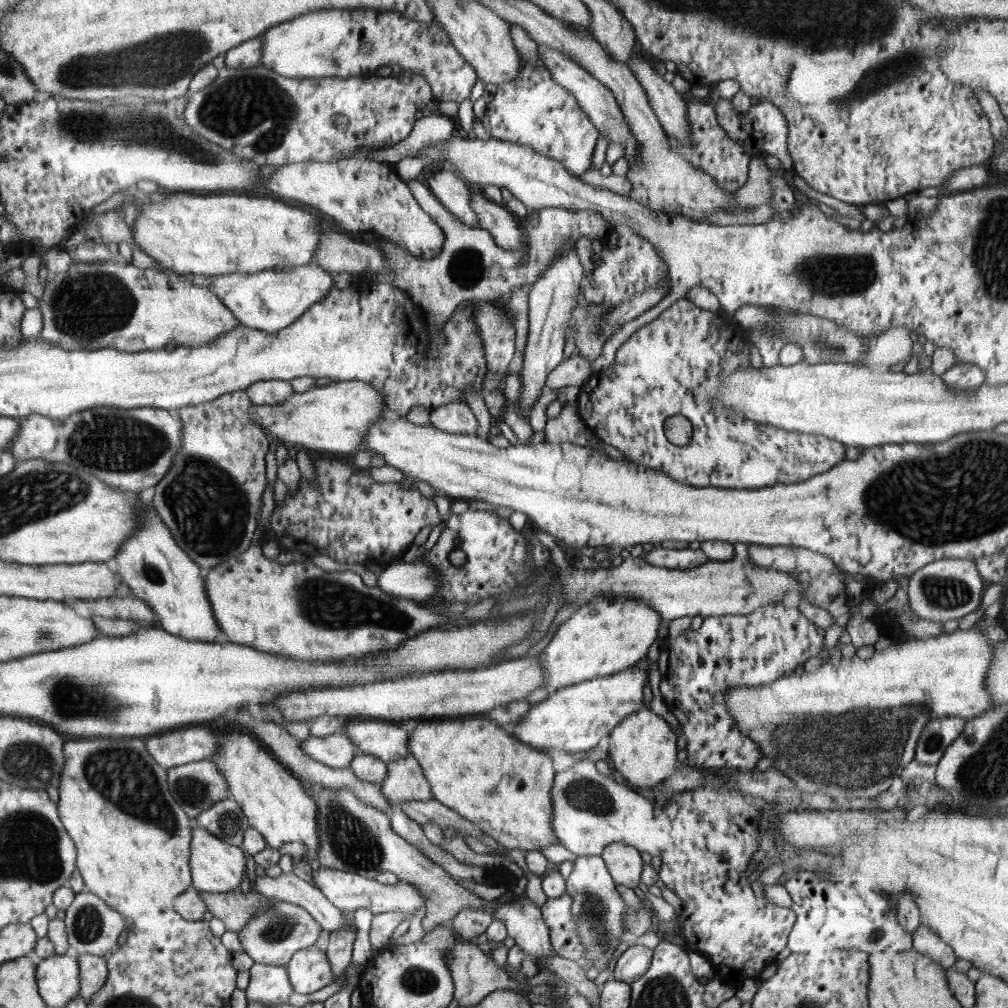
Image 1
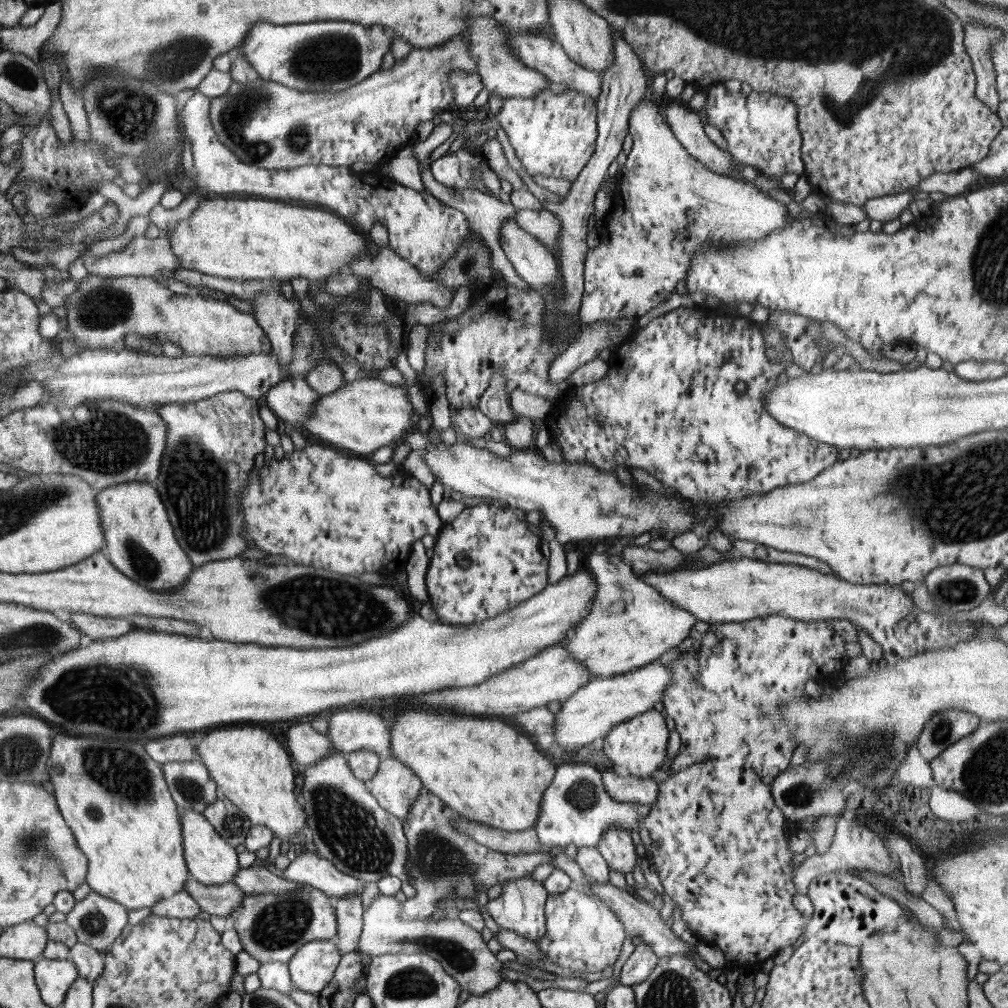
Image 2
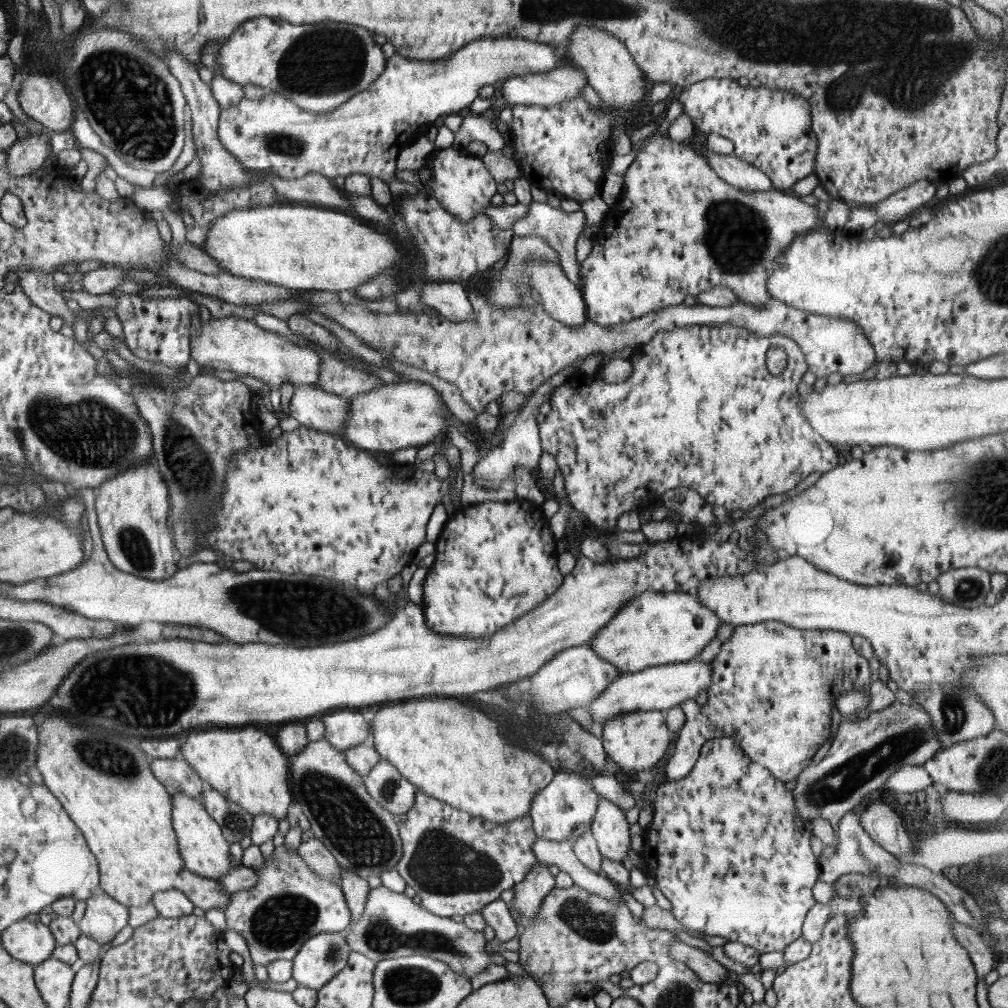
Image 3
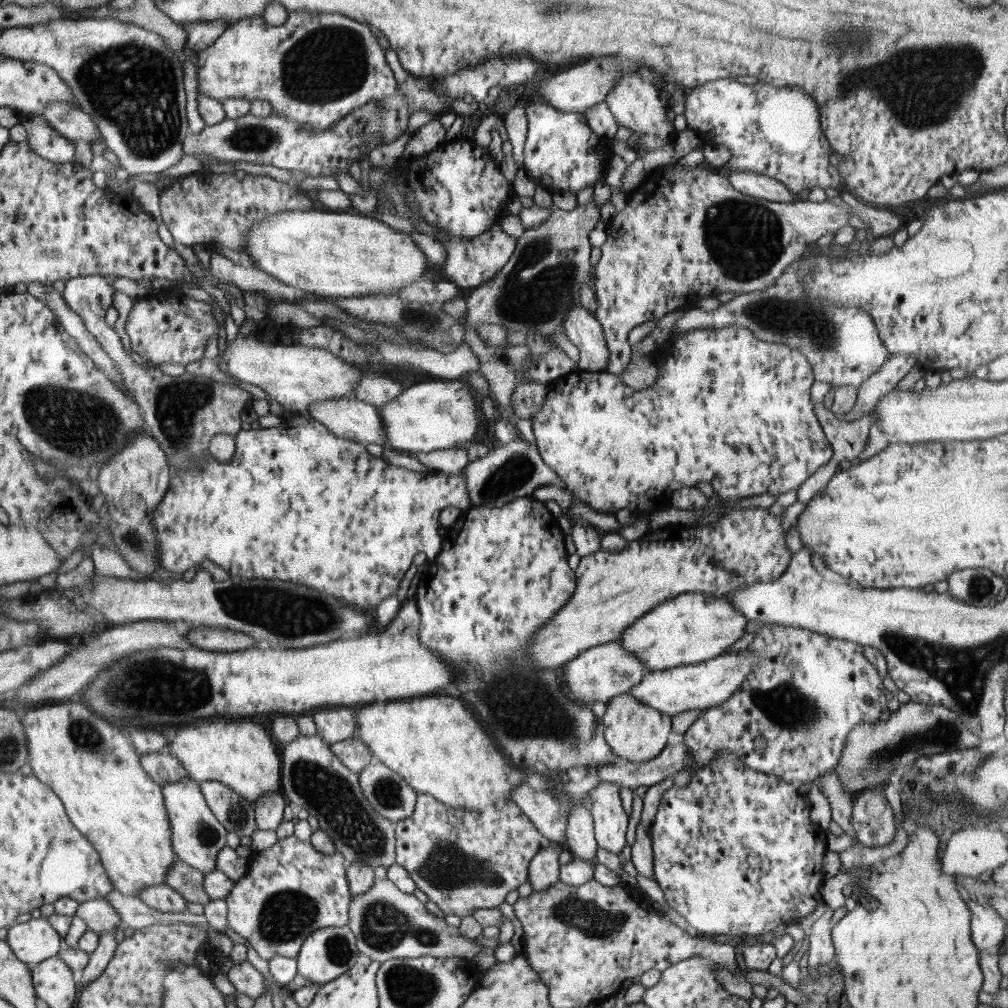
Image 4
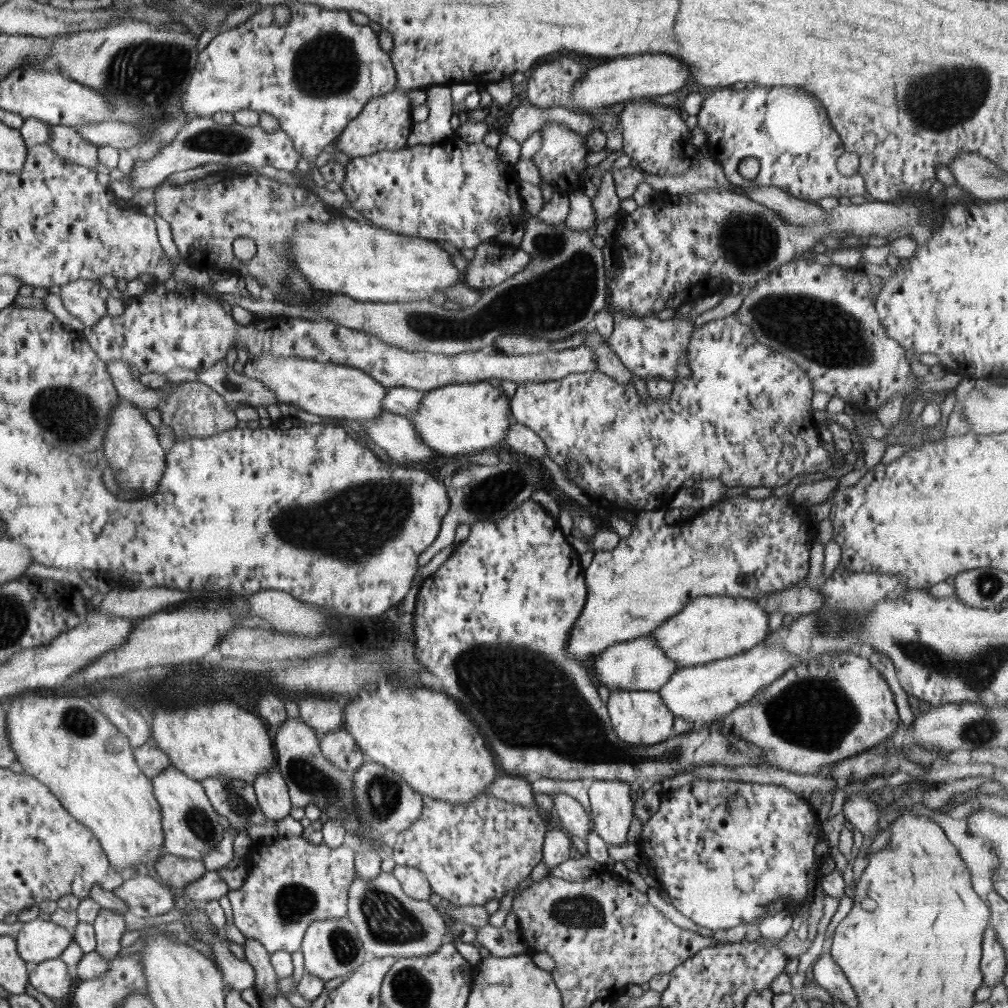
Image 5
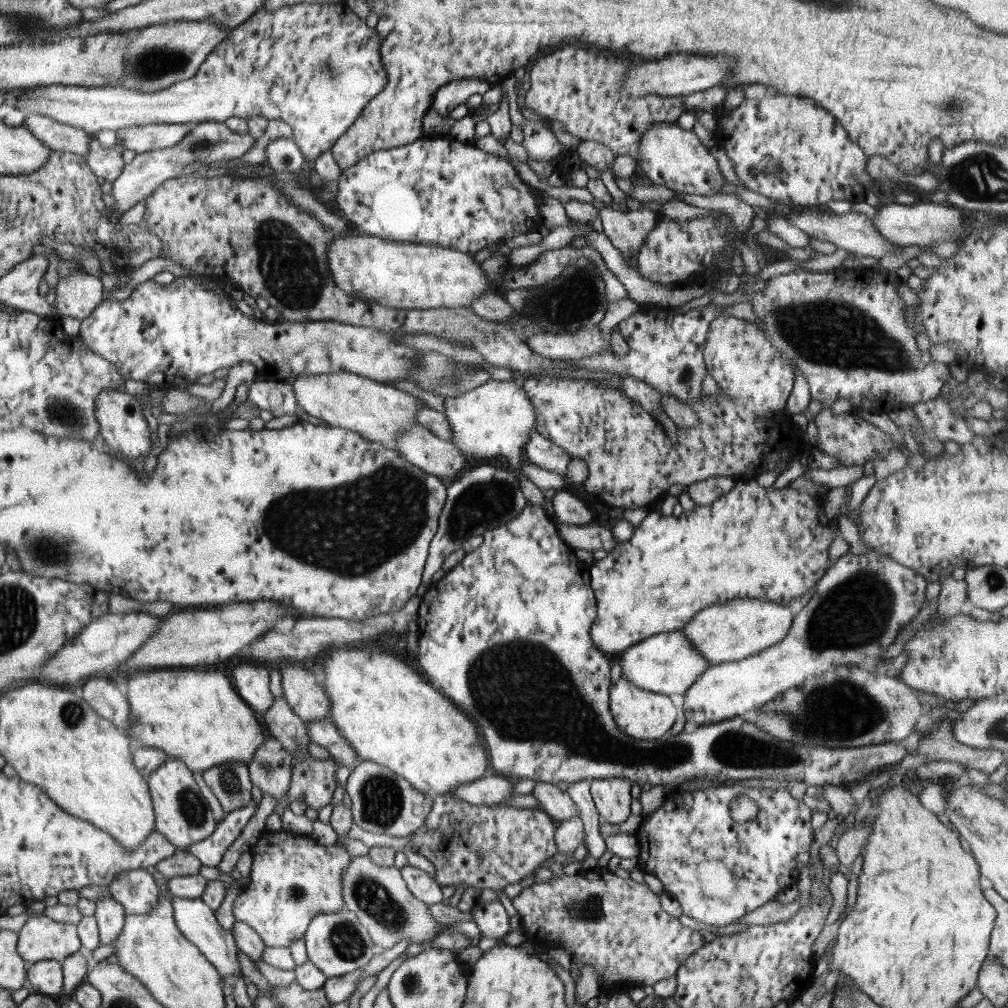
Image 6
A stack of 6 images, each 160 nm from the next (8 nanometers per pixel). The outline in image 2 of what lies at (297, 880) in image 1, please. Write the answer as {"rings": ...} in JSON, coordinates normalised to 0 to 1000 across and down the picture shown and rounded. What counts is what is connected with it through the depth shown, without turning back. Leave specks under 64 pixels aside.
{"rings":[[[240,861],[234,870],[231,871],[231,877],[242,884],[244,889],[256,887],[286,887],[290,883],[300,881],[300,877],[276,870],[272,865],[262,861]]]}

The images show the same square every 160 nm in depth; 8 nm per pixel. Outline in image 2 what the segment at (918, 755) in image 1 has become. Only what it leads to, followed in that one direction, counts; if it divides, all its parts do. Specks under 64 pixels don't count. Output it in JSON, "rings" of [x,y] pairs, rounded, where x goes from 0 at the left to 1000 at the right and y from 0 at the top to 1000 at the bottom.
{"rings":[[[947,702],[931,705],[917,719],[907,738],[913,748],[923,756],[933,750],[943,738],[964,728],[973,717],[971,710],[960,705]]]}

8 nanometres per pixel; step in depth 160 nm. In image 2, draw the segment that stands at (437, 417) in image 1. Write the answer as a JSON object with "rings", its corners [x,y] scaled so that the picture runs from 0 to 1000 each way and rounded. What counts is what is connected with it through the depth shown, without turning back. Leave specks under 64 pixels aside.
{"rings":[[[472,406],[451,407],[446,416],[446,423],[450,424],[455,435],[459,432],[464,435],[478,435],[484,429],[494,428],[494,423]]]}

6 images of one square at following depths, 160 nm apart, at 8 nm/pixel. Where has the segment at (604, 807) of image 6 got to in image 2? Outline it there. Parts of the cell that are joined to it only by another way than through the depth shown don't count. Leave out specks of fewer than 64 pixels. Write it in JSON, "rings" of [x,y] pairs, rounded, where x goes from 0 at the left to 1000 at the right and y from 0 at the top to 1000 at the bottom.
{"rings":[[[605,820],[603,825],[599,825],[591,841],[601,853],[605,864],[621,868],[627,866],[633,856],[626,827],[615,820]]]}

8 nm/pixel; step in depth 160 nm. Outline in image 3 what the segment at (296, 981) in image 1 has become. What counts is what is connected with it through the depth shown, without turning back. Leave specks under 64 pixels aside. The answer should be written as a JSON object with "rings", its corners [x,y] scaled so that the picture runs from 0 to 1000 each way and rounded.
{"rings":[[[317,926],[307,931],[289,953],[296,978],[316,983],[343,959],[348,938],[337,926]]]}

